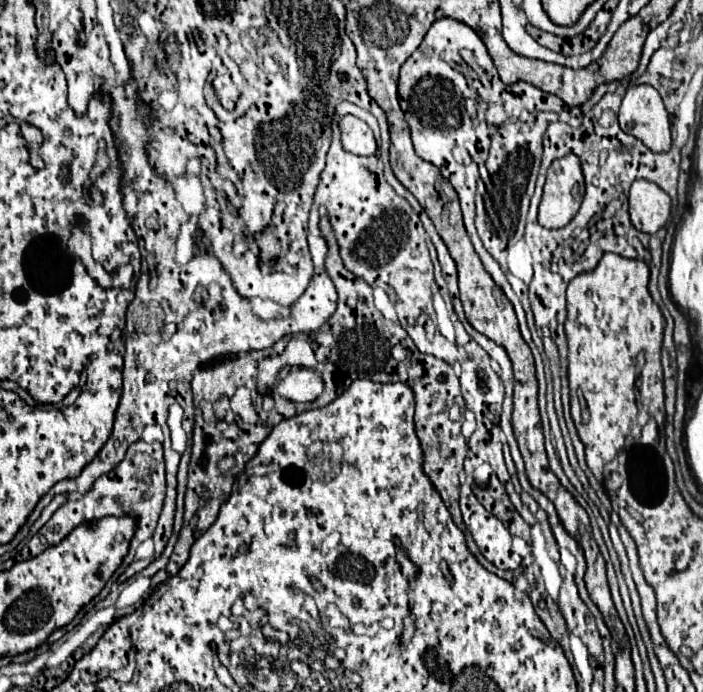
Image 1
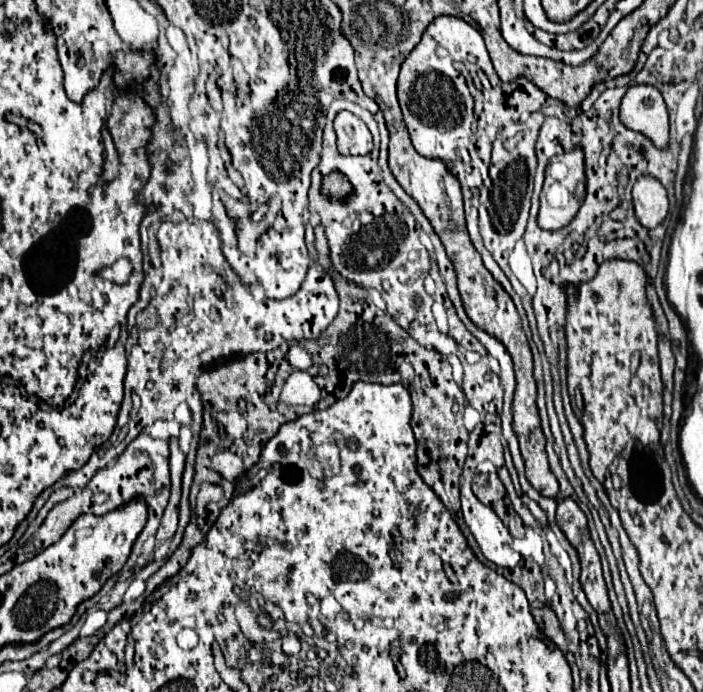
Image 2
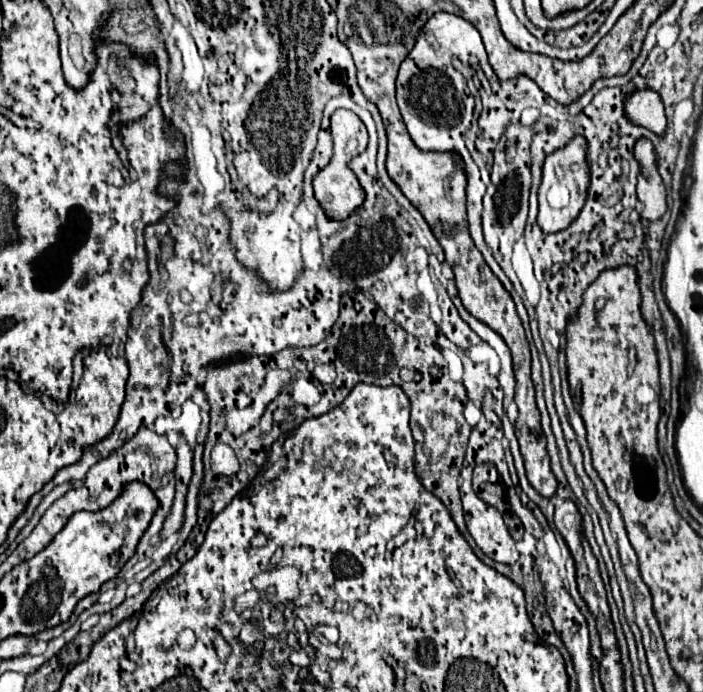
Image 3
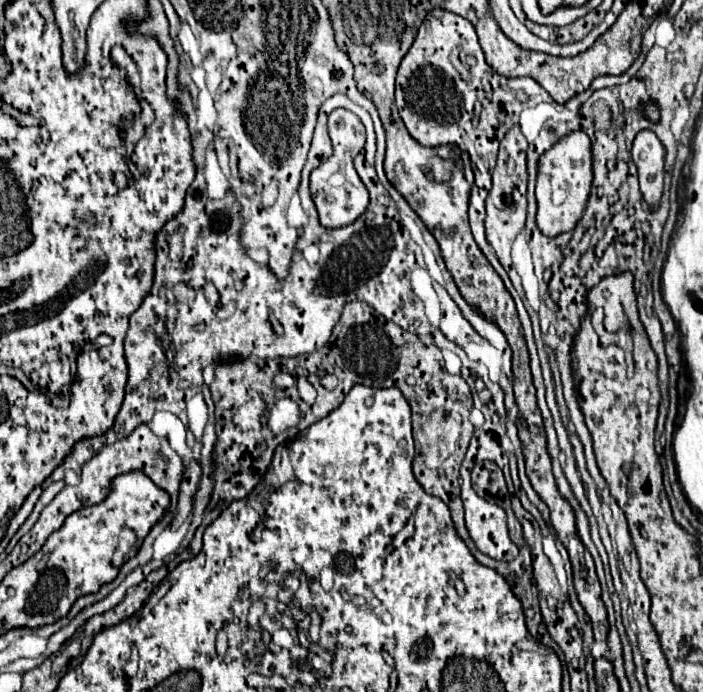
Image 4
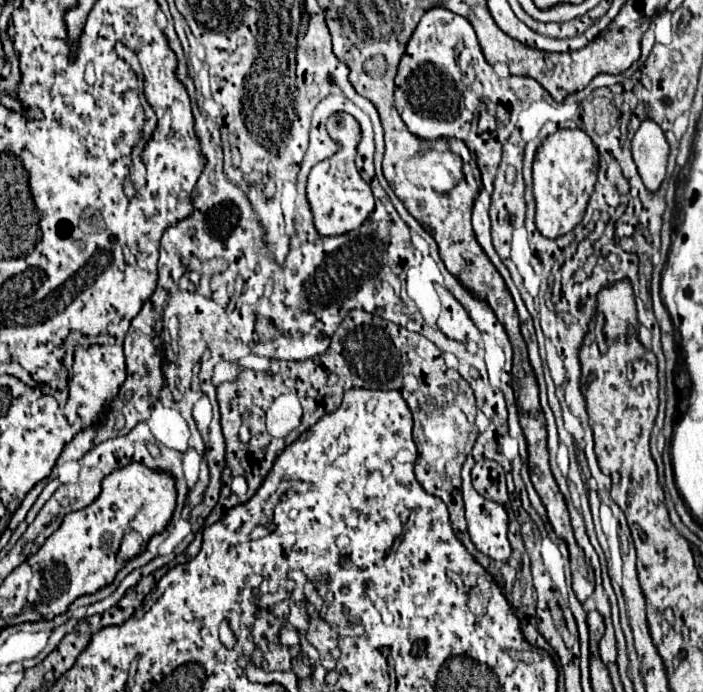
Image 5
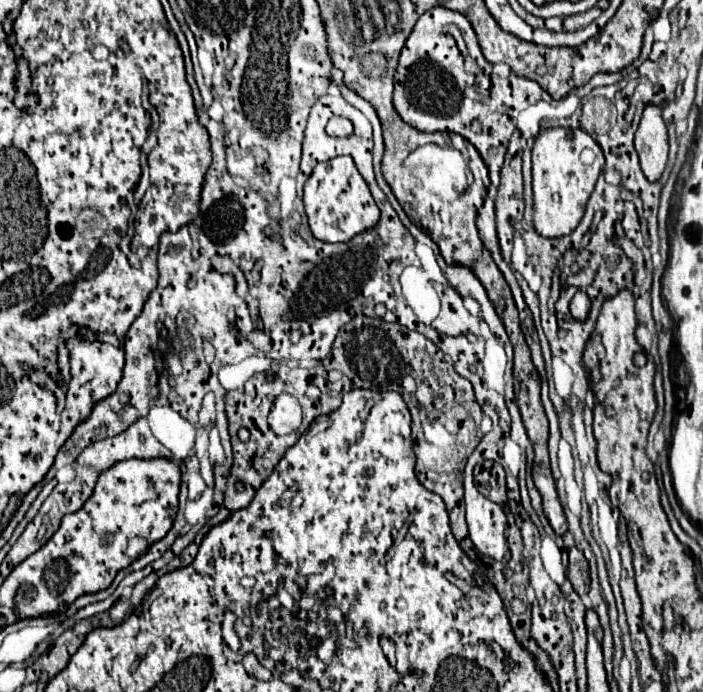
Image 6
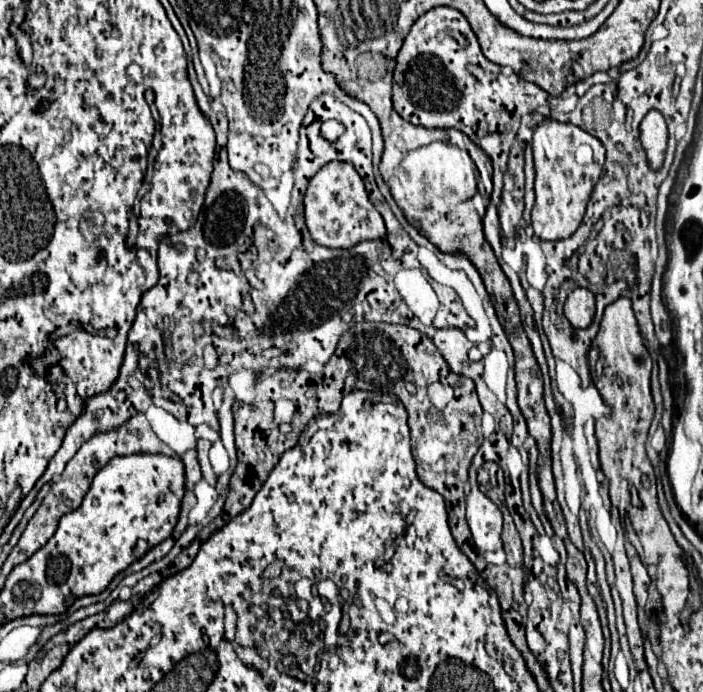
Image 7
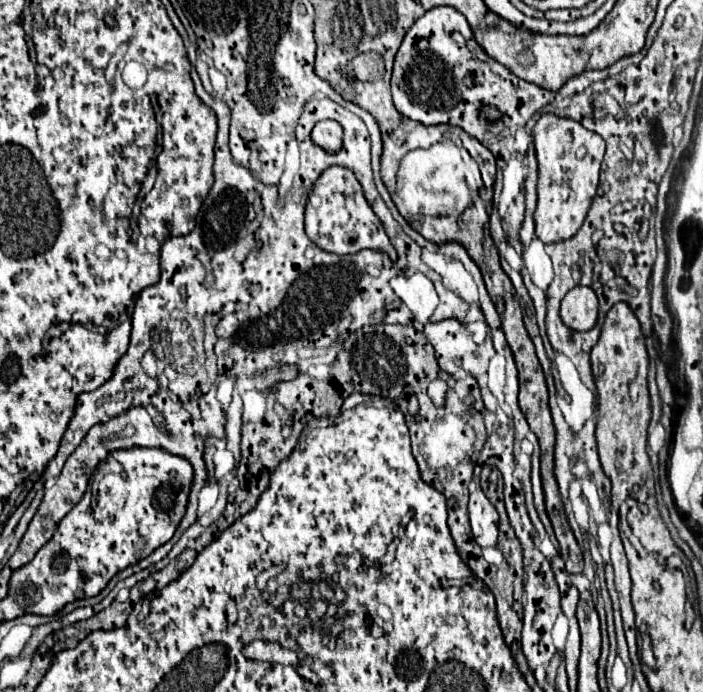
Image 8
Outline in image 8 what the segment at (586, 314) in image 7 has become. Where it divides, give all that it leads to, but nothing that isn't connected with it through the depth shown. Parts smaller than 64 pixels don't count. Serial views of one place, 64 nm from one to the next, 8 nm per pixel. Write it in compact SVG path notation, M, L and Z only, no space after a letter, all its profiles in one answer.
M582 285L572 288L562 300L560 316L572 330L590 330L598 318L598 298L594 290Z

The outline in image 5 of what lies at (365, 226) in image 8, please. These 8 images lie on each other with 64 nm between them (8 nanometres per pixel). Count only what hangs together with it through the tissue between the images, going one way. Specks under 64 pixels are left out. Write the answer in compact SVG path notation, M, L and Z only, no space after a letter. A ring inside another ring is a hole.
M338 112L328 118L328 130L336 132L332 138L338 142L338 152L318 162L308 176L308 202L314 214L314 226L322 236L336 236L358 228L374 210L374 198L370 186L362 180L354 166L356 146L360 142L360 124L346 112ZM352 132L352 134L350 134Z

